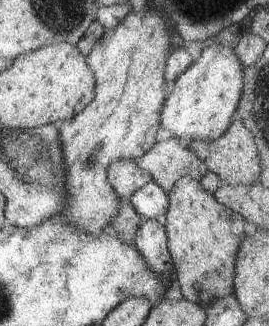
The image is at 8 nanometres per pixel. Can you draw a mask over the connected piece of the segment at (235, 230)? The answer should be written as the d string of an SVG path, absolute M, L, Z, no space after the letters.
M184 176L174 182L167 193L168 211L162 221L167 235L168 249L173 261L174 277L181 293L204 309L220 298L233 295L235 261L244 233L245 219L222 205L208 193L199 180Z

